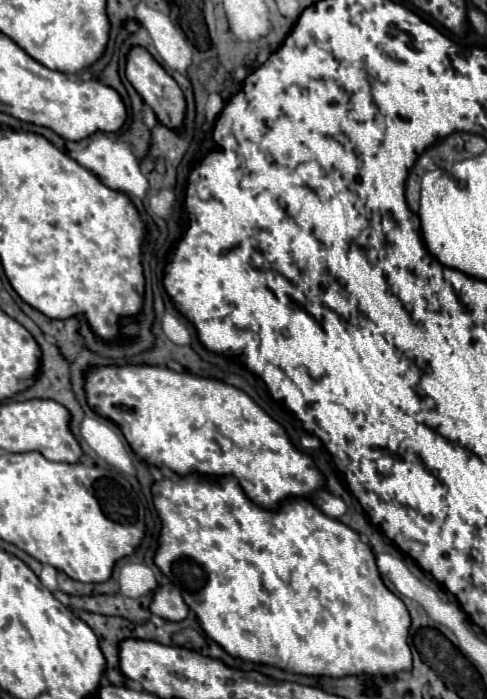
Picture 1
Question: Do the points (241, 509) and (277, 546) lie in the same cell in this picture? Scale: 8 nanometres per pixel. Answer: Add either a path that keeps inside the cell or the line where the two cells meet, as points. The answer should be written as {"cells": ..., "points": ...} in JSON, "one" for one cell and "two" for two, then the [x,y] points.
{"cells":"one","points":[[257,525]]}

